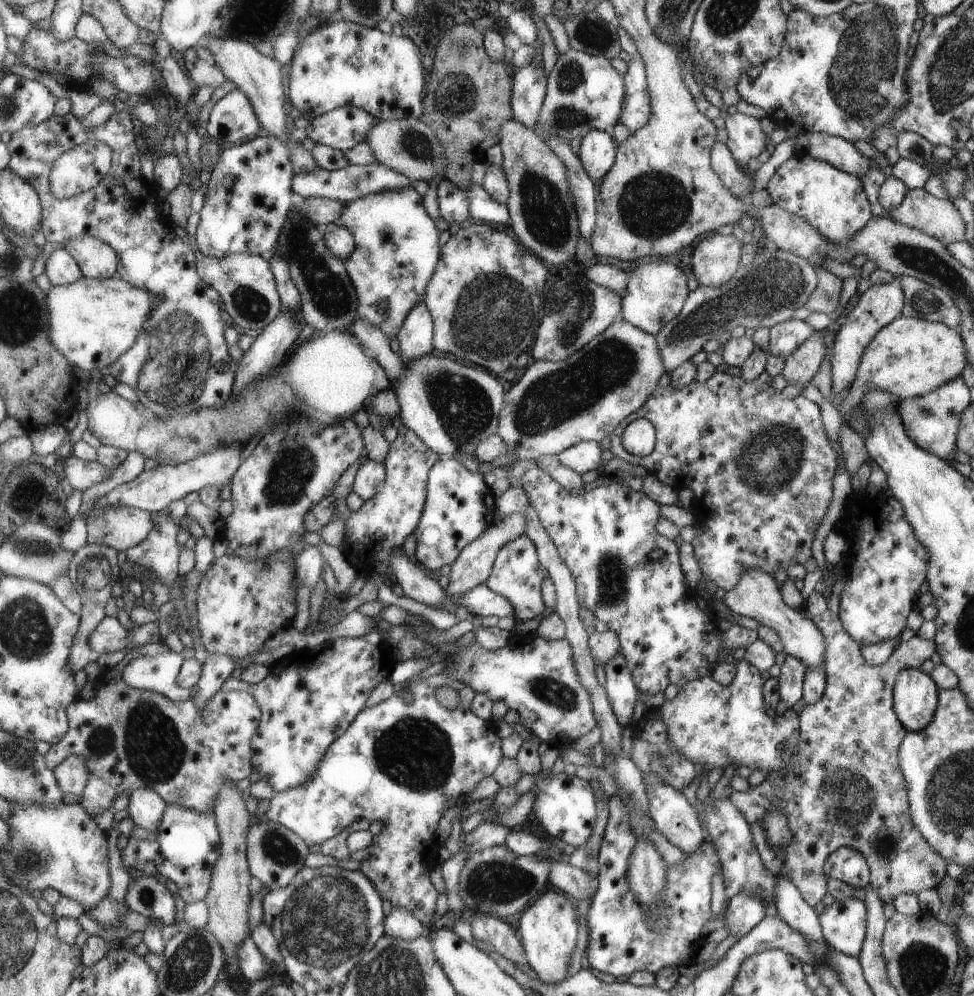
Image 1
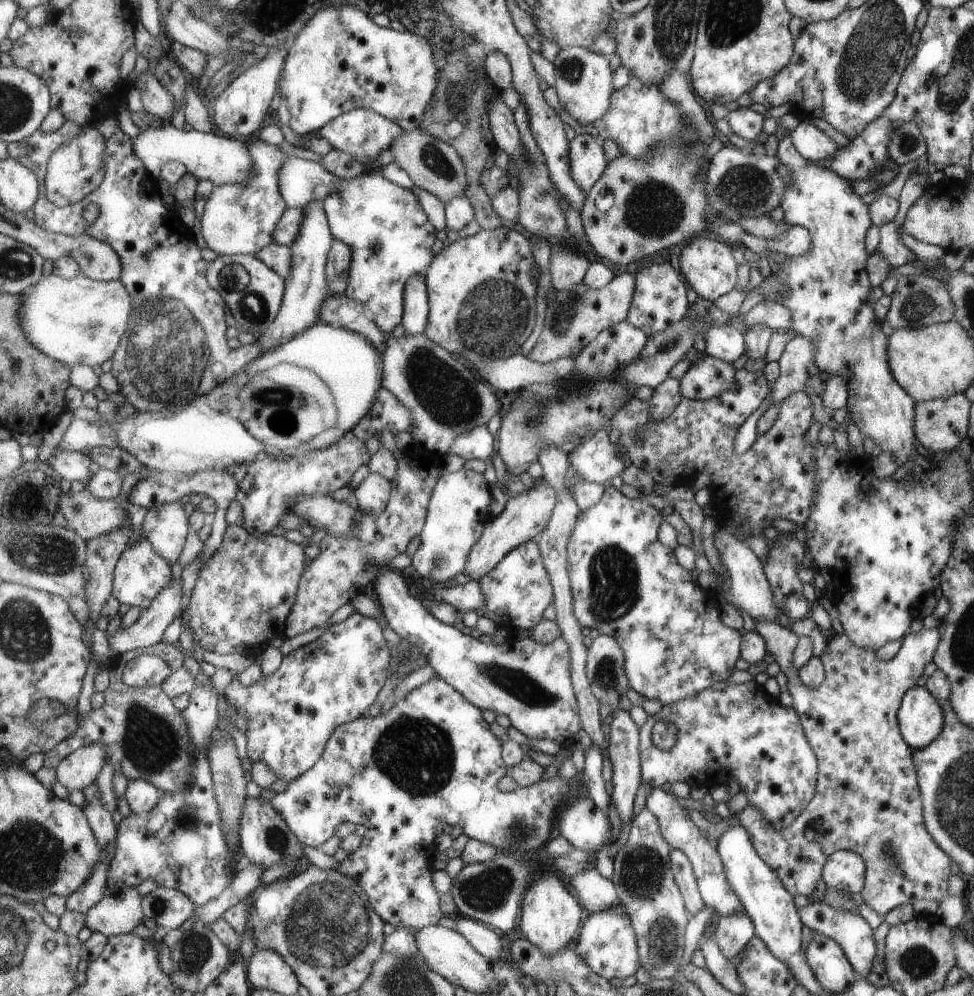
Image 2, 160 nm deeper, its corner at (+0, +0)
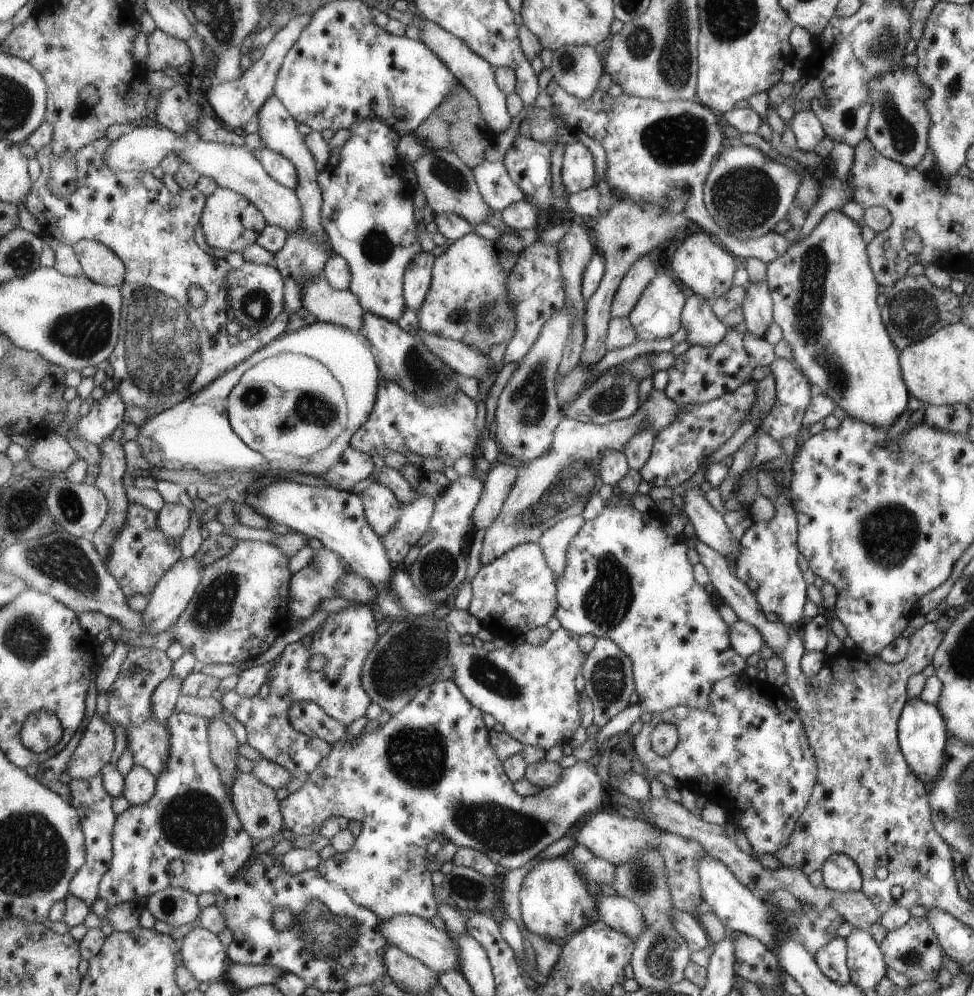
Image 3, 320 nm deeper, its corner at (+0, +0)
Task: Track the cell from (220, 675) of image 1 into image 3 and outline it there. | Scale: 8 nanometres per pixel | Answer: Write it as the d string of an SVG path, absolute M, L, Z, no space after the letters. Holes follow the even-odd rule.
M174 710L169 715L165 728L167 730L168 750L169 754L164 764L164 769L156 776L153 794L139 805L130 805L120 815L118 815L114 826L114 861L111 863L110 869L100 882L100 889L98 897L106 900L108 908L116 907L118 904L124 902L138 902L139 898L149 898L153 894L163 890L167 887L181 887L193 894L199 895L203 892L214 892L219 888L225 880L233 877L233 874L241 867L249 858L251 858L251 847L255 844L250 835L244 830L242 823L238 818L238 813L234 809L233 802L231 802L227 790L224 787L220 772L214 765L210 758L209 749L209 724L210 719L205 717L198 717L187 713L176 713Z

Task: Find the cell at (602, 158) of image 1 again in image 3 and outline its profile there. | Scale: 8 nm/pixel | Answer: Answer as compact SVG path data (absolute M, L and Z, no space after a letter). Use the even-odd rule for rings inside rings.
M579 141L564 147L560 177L568 195L595 186L594 157Z

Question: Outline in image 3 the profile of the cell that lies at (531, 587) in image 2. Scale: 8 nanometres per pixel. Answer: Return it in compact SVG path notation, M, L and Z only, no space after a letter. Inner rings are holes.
M519 543L493 561L481 565L470 580L472 595L466 611L489 630L493 637L506 640L523 636L535 627L547 624L557 608L557 581L538 543Z

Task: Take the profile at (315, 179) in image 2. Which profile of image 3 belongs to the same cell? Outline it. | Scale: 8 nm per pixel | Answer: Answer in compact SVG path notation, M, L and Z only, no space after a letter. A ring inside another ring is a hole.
M265 146L257 147L251 150L250 153L262 163L263 170L266 170L266 173L275 182L294 190L298 182L298 171L295 170L289 160L279 153L270 151Z

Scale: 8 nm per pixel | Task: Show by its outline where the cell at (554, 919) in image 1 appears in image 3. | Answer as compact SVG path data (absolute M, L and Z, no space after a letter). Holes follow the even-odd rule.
M565 856L538 860L525 873L518 897L521 920L527 930L559 941L573 937L595 912L593 896Z

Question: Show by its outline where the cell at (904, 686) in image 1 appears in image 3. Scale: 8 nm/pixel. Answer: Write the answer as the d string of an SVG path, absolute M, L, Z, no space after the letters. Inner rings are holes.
M914 698L906 702L898 722L898 741L902 755L910 770L925 787L933 783L939 776L944 762L944 750L948 740L945 720L942 713L934 704Z

